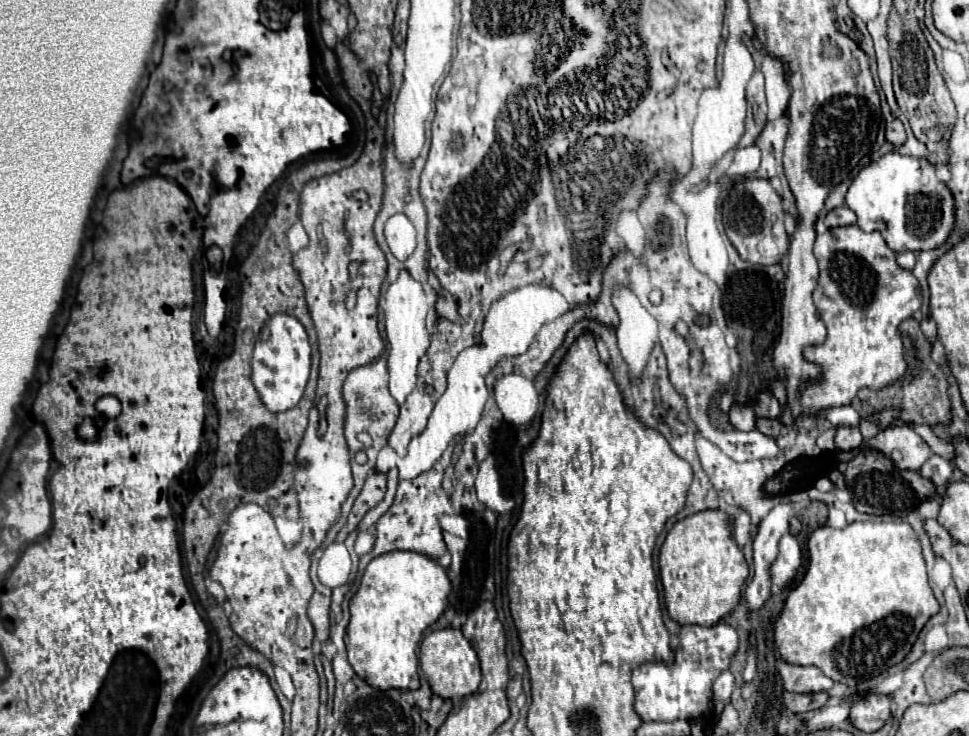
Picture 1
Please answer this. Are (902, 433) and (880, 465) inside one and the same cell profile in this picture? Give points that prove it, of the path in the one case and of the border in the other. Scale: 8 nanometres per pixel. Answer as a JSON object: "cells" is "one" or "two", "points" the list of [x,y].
{"cells":"two","points":[[870,447],[883,453],[887,458],[892,459],[895,466],[898,466],[900,469],[919,471]]}

